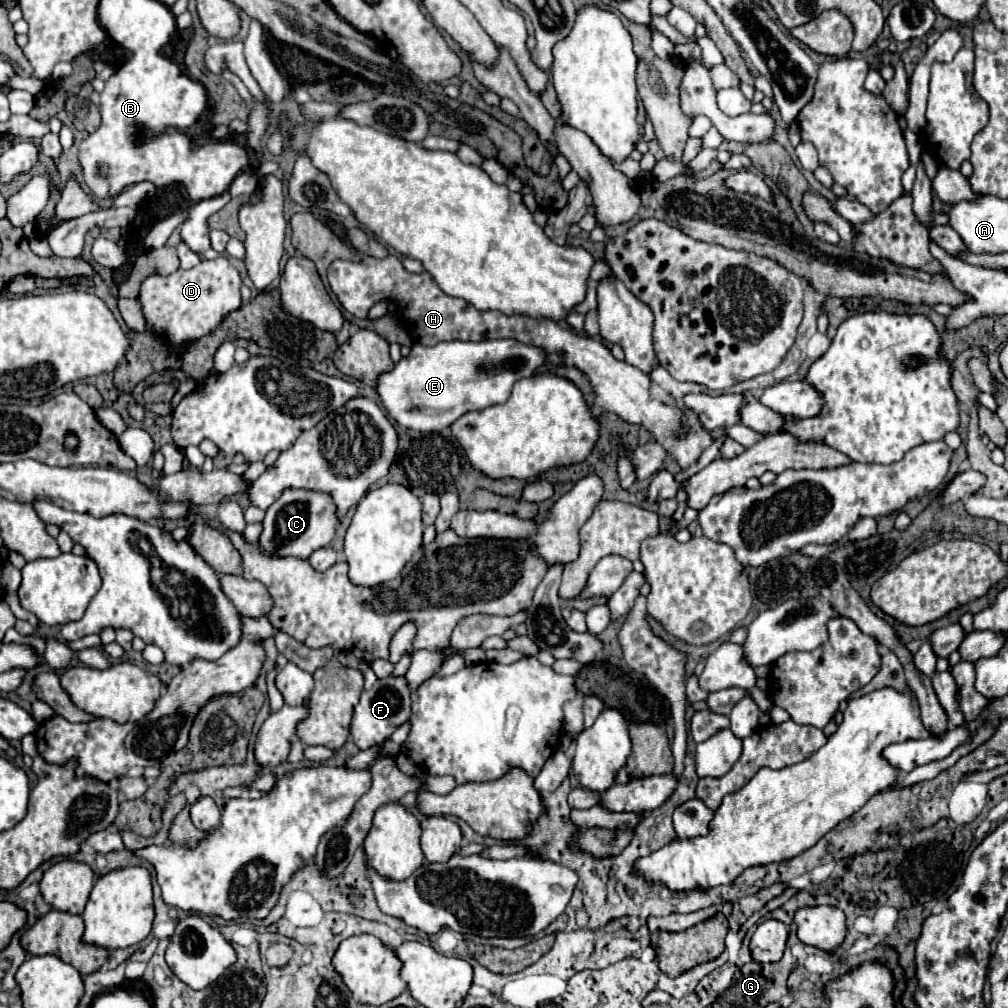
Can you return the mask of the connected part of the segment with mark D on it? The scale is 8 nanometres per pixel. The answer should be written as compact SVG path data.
M218 256L214 260L202 260L200 266L194 266L192 270L176 270L170 276L148 276L140 290L140 302L154 332L164 342L186 348L196 338L210 334L228 312L240 308L240 288L242 278L238 270L228 258Z

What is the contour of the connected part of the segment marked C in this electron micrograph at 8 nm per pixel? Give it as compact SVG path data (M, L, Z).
M288 488L282 492L282 496L266 510L266 518L262 522L264 530L260 536L260 546L268 554L276 556L296 556L296 558L308 558L318 548L324 548L334 538L334 530L338 524L336 516L336 504L334 500L316 490L294 490Z

